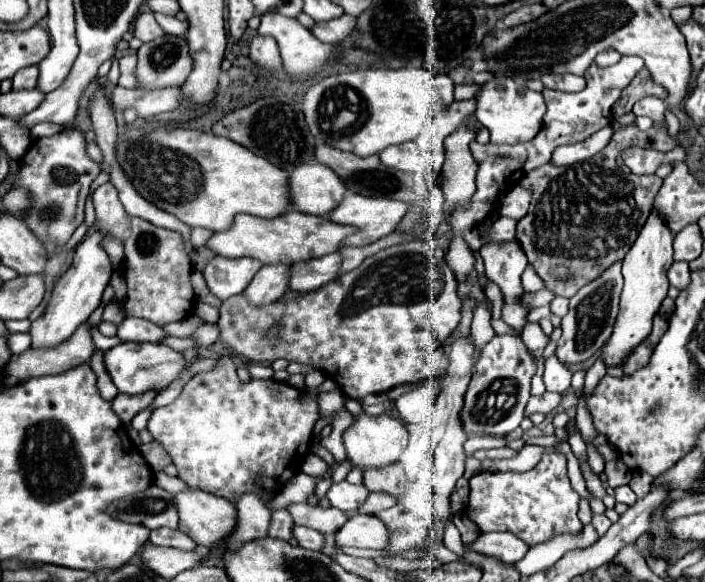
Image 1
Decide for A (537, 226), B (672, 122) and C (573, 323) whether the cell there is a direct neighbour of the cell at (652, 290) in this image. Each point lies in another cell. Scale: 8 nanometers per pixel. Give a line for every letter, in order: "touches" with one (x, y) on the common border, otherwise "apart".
A: touches (637, 235)
B: apart
C: touches (618, 310)

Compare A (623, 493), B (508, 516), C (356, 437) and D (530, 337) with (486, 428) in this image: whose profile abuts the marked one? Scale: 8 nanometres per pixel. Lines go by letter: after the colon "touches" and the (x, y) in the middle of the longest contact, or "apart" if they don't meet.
A: apart
B: apart
C: apart
D: touches (523, 342)

